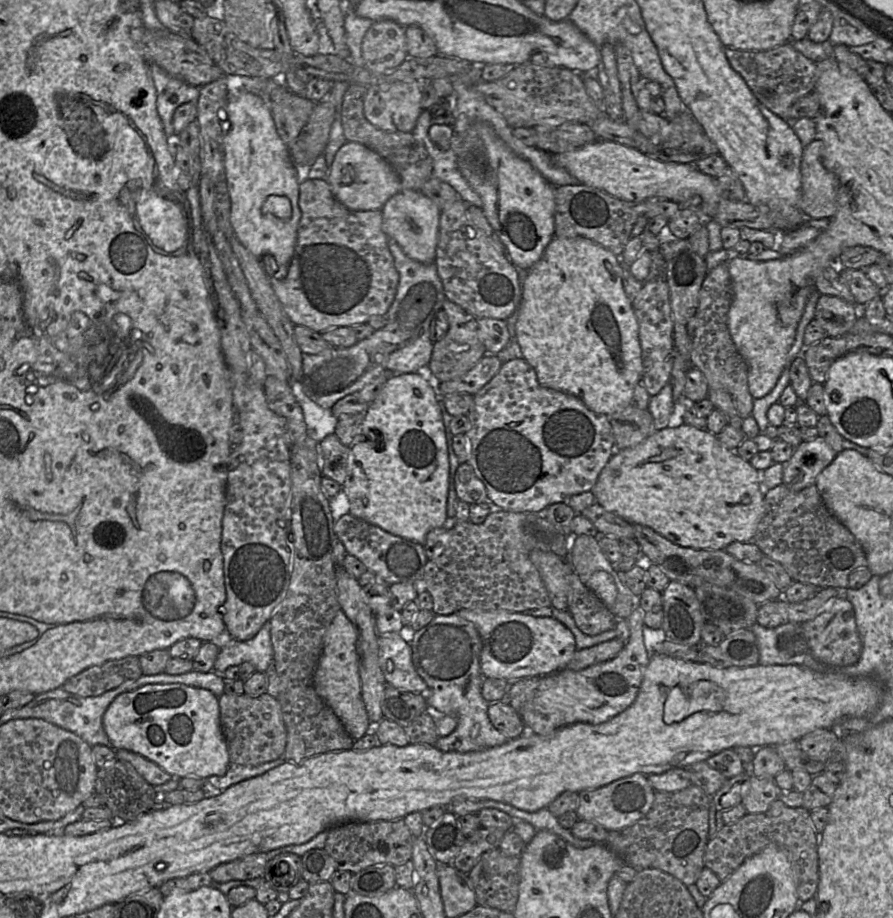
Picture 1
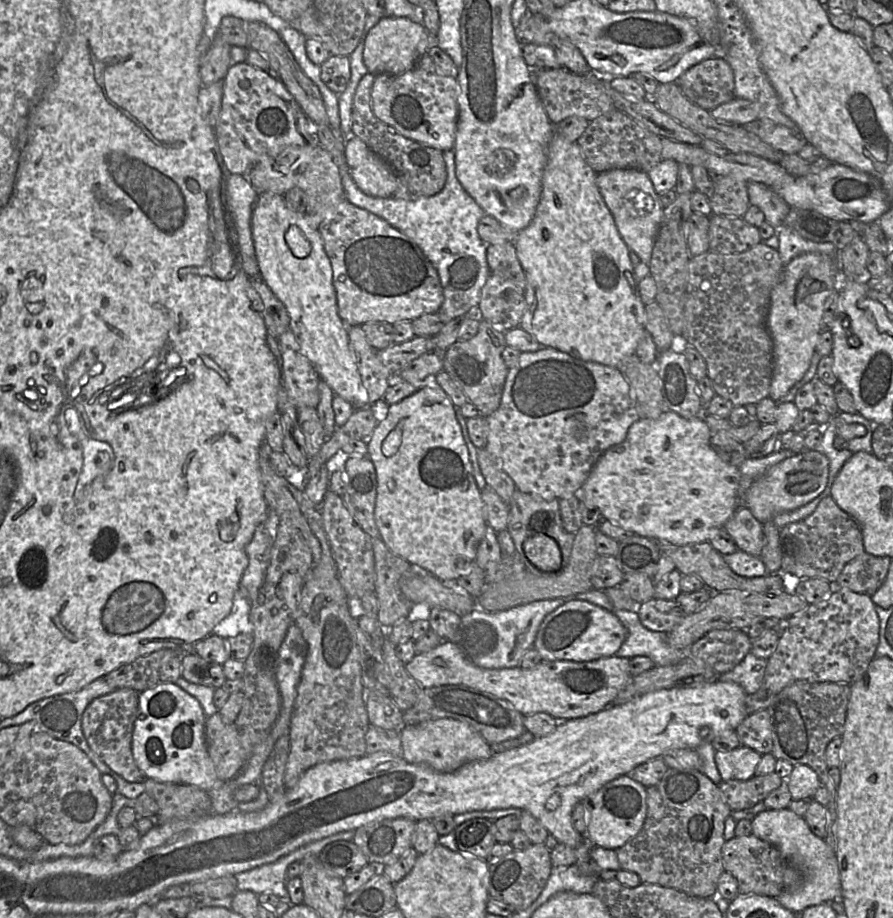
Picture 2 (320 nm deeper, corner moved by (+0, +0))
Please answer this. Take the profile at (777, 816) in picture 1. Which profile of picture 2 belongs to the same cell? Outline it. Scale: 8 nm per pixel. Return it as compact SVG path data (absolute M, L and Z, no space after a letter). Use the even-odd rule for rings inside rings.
M753 834L735 836L731 840L725 841L722 847L722 857L725 871L737 880L738 894L740 895L760 895L777 898L783 892L793 891L802 884L803 874L801 871L791 865L777 848Z

